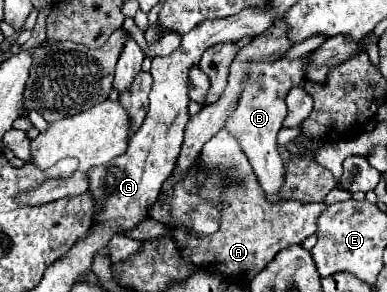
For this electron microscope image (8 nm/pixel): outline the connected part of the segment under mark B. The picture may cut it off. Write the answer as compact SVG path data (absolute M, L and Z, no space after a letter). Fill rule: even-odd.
M303 54L301 58L295 58L295 60L281 58L275 62L249 60L247 62L247 80L245 80L239 104L231 112L231 118L227 118L227 122L225 122L225 128L237 138L241 150L249 158L259 182L261 182L261 188L265 190L269 200L279 200L277 192L283 184L283 174L285 174L285 164L277 152L277 132L281 130L283 118L287 114L285 96L295 86L303 84L309 64L311 64L311 54Z

